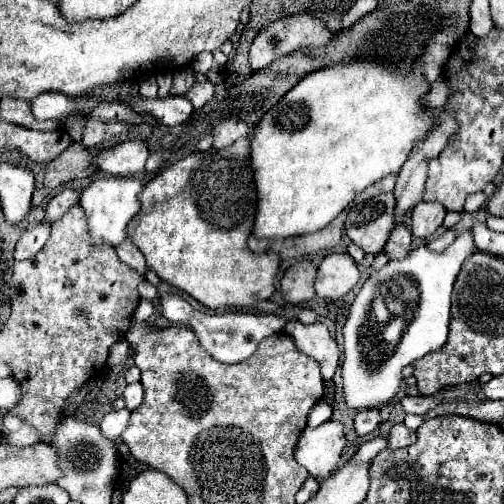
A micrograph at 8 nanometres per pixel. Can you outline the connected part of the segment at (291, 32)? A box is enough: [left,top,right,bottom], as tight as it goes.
[249,16,333,70]

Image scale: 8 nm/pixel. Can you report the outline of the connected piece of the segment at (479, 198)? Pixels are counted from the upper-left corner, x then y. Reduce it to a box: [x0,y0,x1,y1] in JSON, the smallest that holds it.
[465,192,487,212]

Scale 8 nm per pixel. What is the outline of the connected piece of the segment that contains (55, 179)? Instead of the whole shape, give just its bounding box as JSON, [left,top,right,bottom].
[13,144,97,206]

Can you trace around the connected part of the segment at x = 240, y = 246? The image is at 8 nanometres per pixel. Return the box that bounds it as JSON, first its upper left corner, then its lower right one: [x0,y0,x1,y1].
[127,138,279,308]

